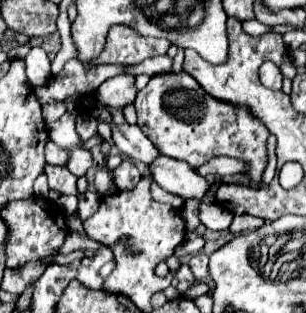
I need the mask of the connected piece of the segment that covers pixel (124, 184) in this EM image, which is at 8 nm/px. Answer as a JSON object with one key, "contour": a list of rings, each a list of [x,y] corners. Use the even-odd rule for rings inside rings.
{"contour":[[[123,161],[115,171],[113,171],[113,181],[119,191],[131,191],[139,183],[141,173],[131,161]]]}

